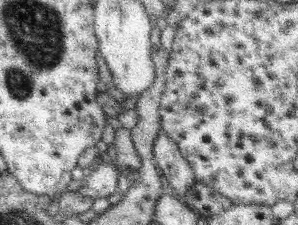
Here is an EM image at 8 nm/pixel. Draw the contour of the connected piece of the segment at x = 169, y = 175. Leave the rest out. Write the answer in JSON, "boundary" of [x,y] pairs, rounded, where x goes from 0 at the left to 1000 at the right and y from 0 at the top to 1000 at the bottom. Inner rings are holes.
{"boundary":[[[534,578],[510,676],[547,787],[587,840],[587,862],[594,849],[594,871],[617,871],[641,831],[661,822],[644,742],[601,671],[597,644],[547,578]]]}

